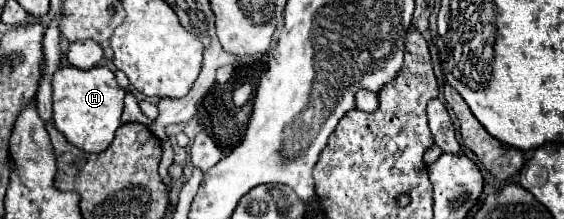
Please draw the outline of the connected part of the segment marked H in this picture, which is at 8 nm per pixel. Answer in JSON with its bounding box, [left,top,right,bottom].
[53,66,125,152]

